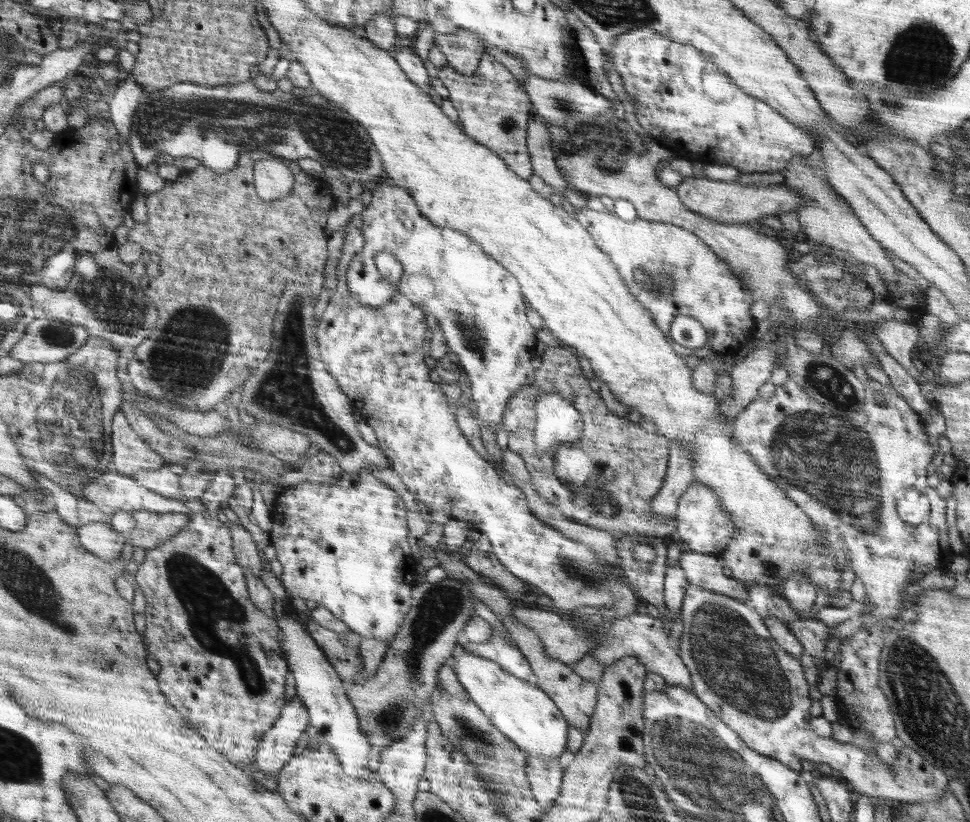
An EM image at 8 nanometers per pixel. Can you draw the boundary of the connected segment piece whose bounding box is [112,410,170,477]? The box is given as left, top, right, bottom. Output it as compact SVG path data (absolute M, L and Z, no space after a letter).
M121 410L113 421L114 456L113 468L130 475L163 469L169 464L147 439L141 437Z

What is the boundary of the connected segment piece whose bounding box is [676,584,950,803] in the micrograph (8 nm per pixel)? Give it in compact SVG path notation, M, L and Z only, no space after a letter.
M688 585L688 589L683 599L681 607L681 616L683 619L683 634L680 636L679 646L676 646L676 650L683 661L683 664L688 668L691 674L692 690L697 697L704 704L711 708L711 711L715 713L716 717L720 718L721 722L724 722L731 730L739 734L752 749L756 752L763 753L764 756L772 757L779 760L782 764L788 765L791 769L796 769L796 758L804 758L813 762L825 762L831 768L839 770L844 779L847 779L854 788L858 789L860 793L865 793L871 798L880 798L888 800L890 803L896 802L920 802L920 800L940 800L944 796L944 792L949 790L949 778L938 770L936 766L926 764L926 761L918 754L914 752L912 748L903 747L898 750L898 758L892 762L892 764L884 764L884 760L880 760L879 756L868 756L862 748L858 748L851 743L841 743L839 741L832 740L831 738L820 738L818 734L814 734L812 730L808 730L808 712L810 712L810 696L808 696L808 684L802 676L802 668L800 668L800 662L795 657L789 656L778 644L776 640L770 636L768 631L768 625L766 624L766 618L756 612L754 608L748 604L733 600L731 597L708 591L707 589L699 588L699 586Z

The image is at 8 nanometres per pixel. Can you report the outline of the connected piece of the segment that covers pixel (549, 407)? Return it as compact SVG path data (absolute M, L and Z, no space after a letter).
M539 394L536 397L536 415L537 452L546 452L552 446L576 441L583 436L583 416L568 399L554 394Z

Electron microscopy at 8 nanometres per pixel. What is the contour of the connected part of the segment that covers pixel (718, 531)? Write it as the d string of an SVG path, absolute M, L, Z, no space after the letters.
M696 482L688 487L687 492L684 492L679 501L679 508L676 508L675 519L677 527L674 538L680 540L680 543L685 546L685 550L688 551L716 554L716 552L726 549L728 541L732 539L732 535L736 531L734 520L726 514L720 500L716 498L716 494L708 486Z

